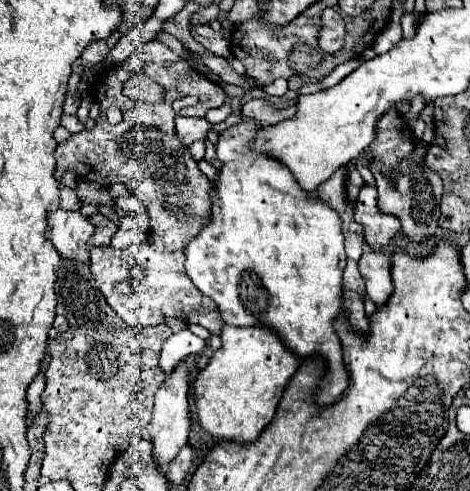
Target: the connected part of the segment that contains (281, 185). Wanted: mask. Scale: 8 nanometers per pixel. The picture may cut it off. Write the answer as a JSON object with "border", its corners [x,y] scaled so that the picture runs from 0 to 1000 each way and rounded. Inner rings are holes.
{"border":[[[515,244],[502,257],[481,261],[477,269],[468,269],[468,289],[460,297],[464,305],[464,326],[472,330],[468,354],[464,363],[451,371],[451,387],[447,387],[447,407],[451,407],[451,432],[443,452],[426,464],[426,473],[400,489],[400,497],[391,501],[391,521],[396,521],[396,554],[404,562],[404,570],[413,574],[413,582],[438,599],[443,607],[451,607],[460,615],[460,623],[468,627],[472,652],[481,660],[494,664],[540,664],[540,660],[566,660],[574,668],[587,668],[587,676],[596,680],[596,688],[604,692],[609,705],[617,705],[621,717],[647,725],[660,721],[685,721],[698,737],[698,758],[694,758],[694,774],[685,778],[685,798],[677,802],[677,815],[685,815],[685,823],[702,823],[702,815],[715,815],[740,782],[740,762],[736,749],[728,741],[728,713],[723,713],[723,692],[706,668],[706,652],[719,644],[723,627],[728,627],[728,546],[736,538],[736,517],[732,517],[732,481],[728,481],[728,448],[719,440],[719,432],[711,424],[702,424],[694,411],[685,411],[672,391],[651,391],[638,383],[638,375],[630,371],[626,354],[583,318],[562,314],[562,310],[545,310],[540,301],[532,301],[532,293],[545,285],[545,273],[553,269],[553,248],[545,244]]]}

